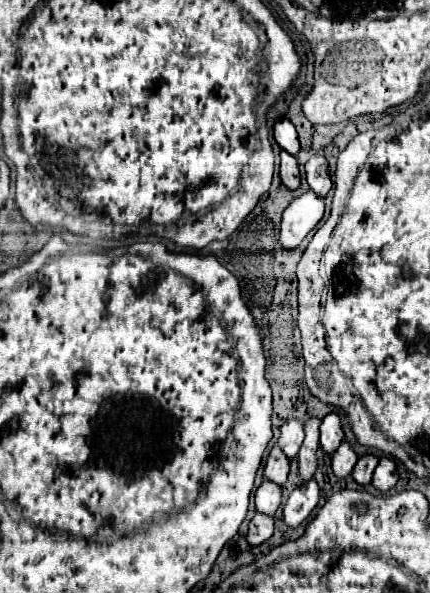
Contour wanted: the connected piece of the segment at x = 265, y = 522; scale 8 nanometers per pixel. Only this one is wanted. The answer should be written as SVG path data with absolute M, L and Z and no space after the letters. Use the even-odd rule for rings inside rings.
M257 512L253 516L253 520L249 522L247 542L253 544L253 546L257 546L257 544L263 544L265 540L269 540L273 536L273 524L275 524L275 518L271 514Z

